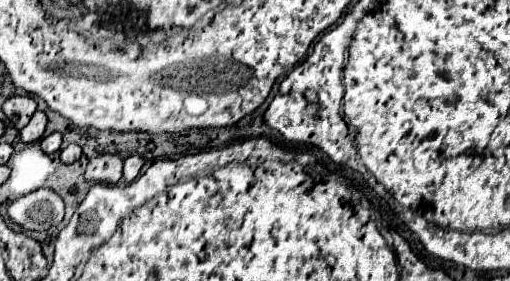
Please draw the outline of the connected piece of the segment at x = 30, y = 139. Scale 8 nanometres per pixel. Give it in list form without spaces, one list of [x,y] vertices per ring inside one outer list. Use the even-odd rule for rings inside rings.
[[[36,111],[30,119],[30,123],[20,131],[20,139],[24,143],[36,143],[44,137],[44,131],[46,131],[46,125],[48,125],[48,117],[42,113],[42,111]]]

